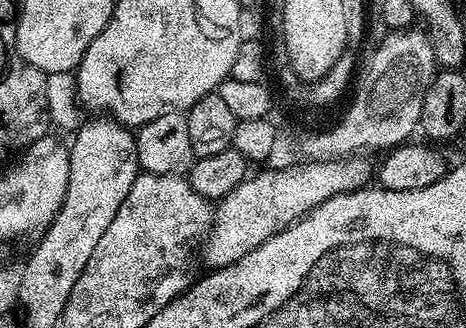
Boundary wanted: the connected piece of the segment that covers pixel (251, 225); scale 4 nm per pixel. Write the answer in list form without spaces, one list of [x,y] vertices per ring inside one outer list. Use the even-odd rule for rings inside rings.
[[[364,157],[343,161],[304,161],[301,167],[284,167],[281,171],[264,171],[241,181],[226,198],[219,200],[212,227],[202,240],[200,255],[205,268],[234,265],[246,253],[258,249],[270,237],[282,233],[292,223],[310,214],[318,205],[344,191],[358,191],[369,186],[374,167]],[[256,175],[256,176],[255,176]]]

